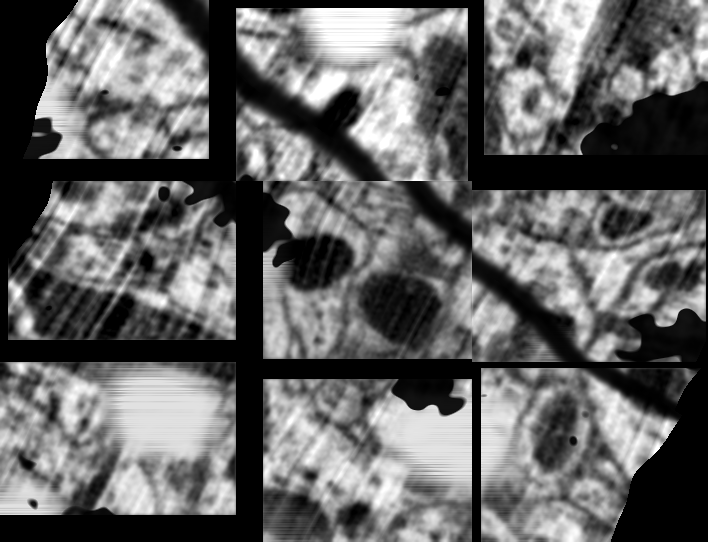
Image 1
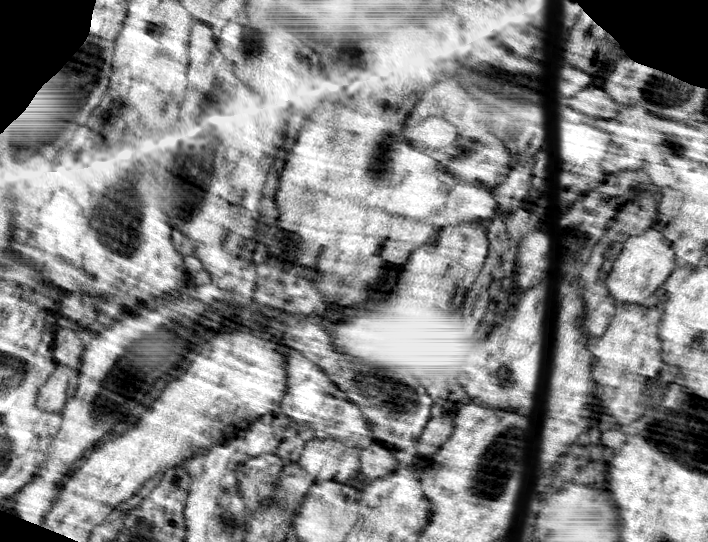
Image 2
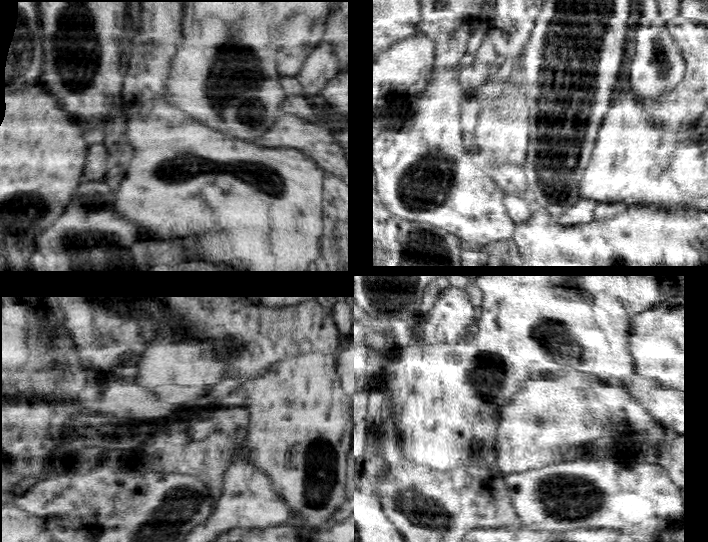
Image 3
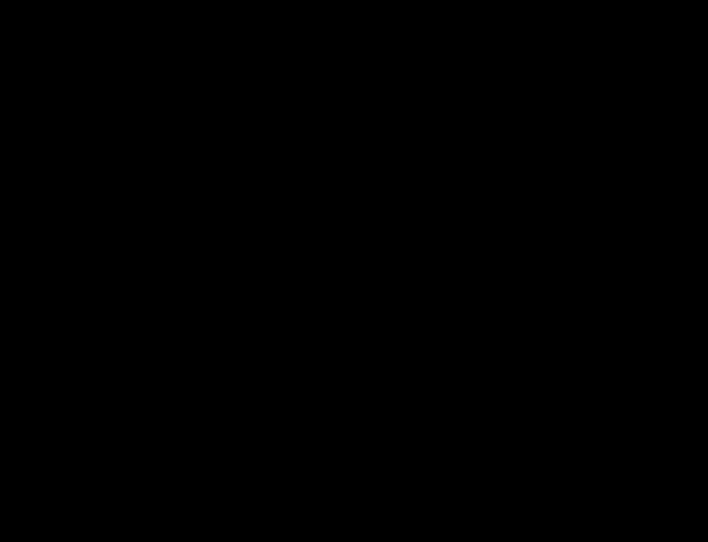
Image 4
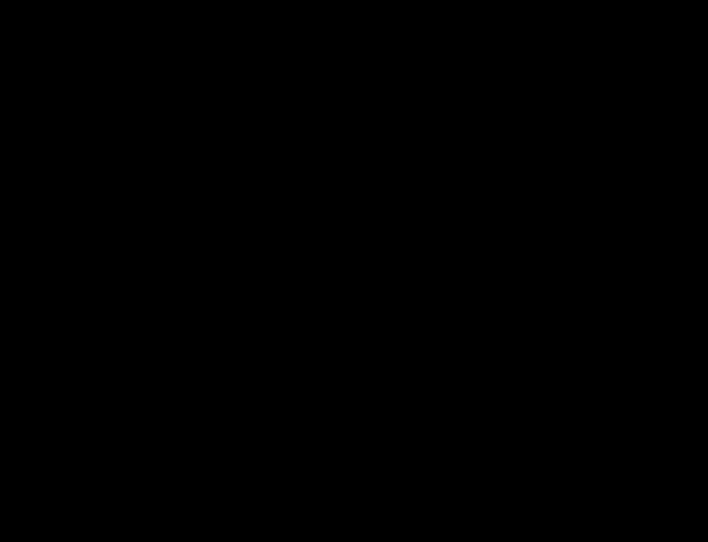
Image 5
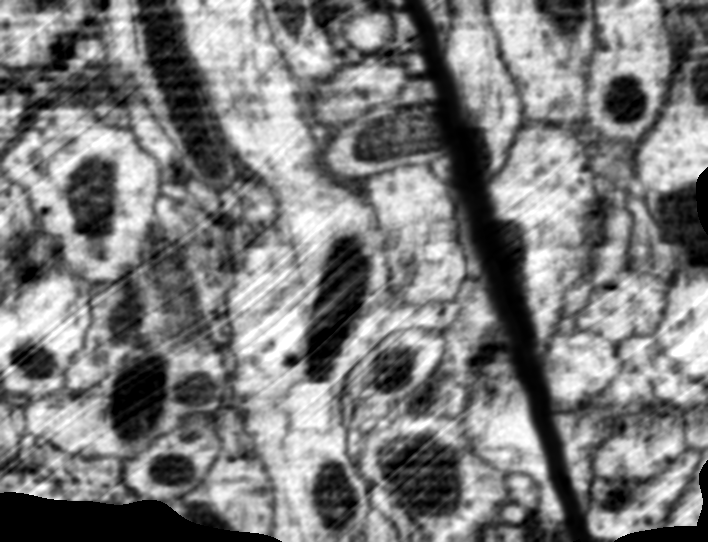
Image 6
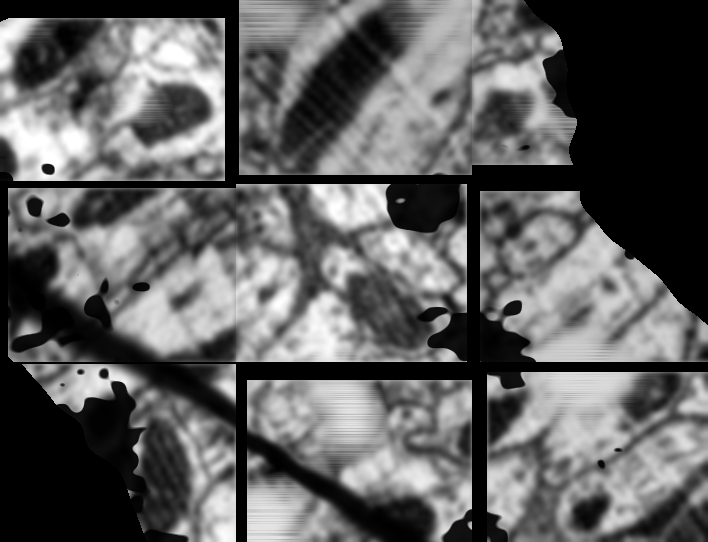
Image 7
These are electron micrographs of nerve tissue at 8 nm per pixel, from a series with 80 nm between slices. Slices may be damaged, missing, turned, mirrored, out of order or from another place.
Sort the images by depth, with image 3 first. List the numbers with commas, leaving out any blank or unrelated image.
3, 1, 2, 7, 6

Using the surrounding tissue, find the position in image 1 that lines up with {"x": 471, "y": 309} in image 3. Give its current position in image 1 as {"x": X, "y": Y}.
{"x": 384, "y": 439}

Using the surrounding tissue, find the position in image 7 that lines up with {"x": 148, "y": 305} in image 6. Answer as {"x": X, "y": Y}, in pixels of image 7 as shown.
{"x": 131, "y": 202}

